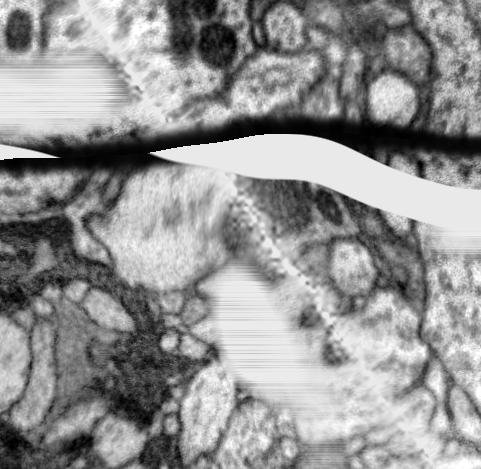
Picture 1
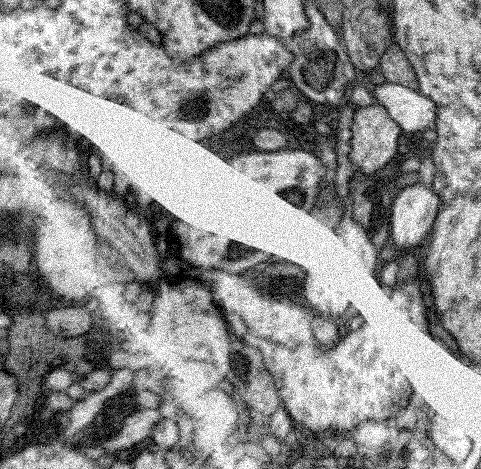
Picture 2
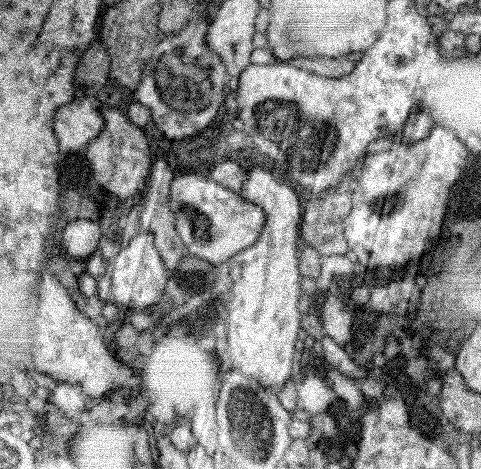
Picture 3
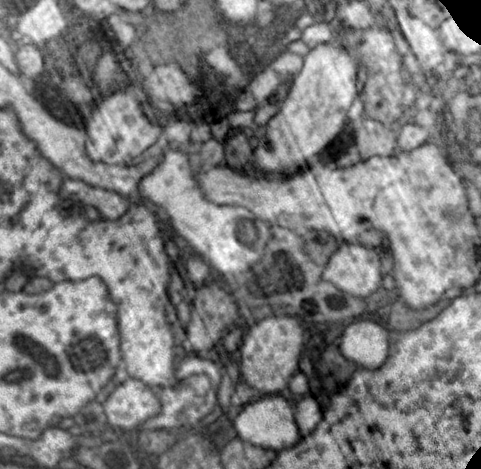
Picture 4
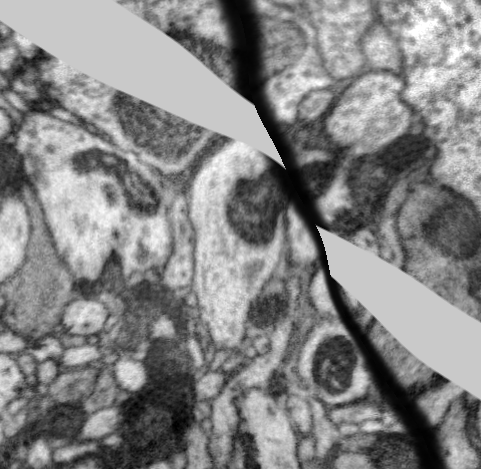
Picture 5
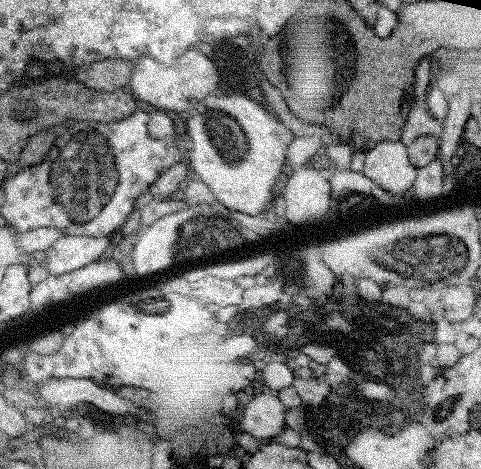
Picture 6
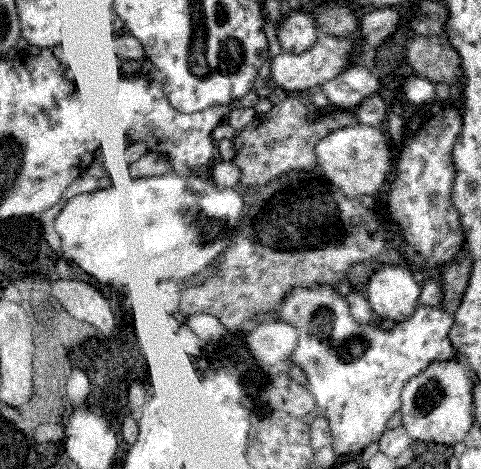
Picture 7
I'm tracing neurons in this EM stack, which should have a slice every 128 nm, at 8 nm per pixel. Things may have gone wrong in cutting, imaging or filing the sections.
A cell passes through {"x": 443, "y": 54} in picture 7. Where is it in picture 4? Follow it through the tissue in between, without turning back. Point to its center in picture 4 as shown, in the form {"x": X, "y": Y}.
{"x": 239, "y": 458}

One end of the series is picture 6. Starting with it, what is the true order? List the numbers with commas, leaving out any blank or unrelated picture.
6, 5, 3, 2, 4, 1, 7

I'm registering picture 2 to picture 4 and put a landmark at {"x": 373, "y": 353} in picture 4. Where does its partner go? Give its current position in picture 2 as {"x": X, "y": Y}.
{"x": 428, "y": 211}

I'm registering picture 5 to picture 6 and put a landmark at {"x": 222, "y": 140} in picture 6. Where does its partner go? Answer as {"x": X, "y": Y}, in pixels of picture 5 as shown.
{"x": 316, "y": 169}

